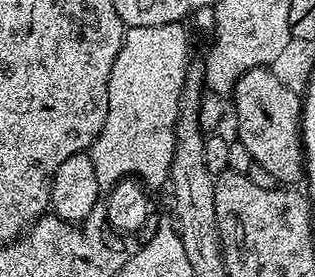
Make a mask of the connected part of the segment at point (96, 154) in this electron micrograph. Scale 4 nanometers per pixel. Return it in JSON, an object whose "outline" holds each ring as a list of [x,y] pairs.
{"outline":[[[182,23],[148,25],[129,28],[123,34],[122,48],[116,53],[116,61],[108,77],[108,117],[104,117],[104,125],[94,138],[94,144],[88,152],[92,169],[96,169],[99,188],[109,189],[121,179],[131,177],[142,180],[150,189],[167,186],[174,152],[174,126],[178,116],[182,86],[186,83],[186,72],[192,63],[190,35],[184,28]]]}

